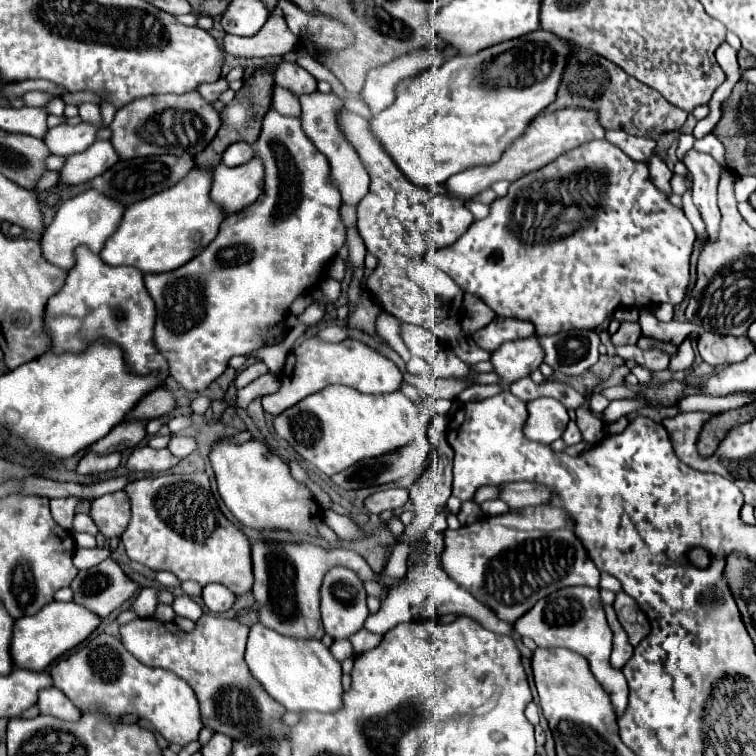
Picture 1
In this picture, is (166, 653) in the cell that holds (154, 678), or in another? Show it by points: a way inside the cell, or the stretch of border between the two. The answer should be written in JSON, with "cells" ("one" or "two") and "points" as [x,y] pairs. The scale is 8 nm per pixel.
{"cells":"two","points":[[117,635],[121,638],[124,647],[136,659],[144,662],[144,665],[173,671],[178,677],[181,677],[190,684],[199,701],[203,726]]}

